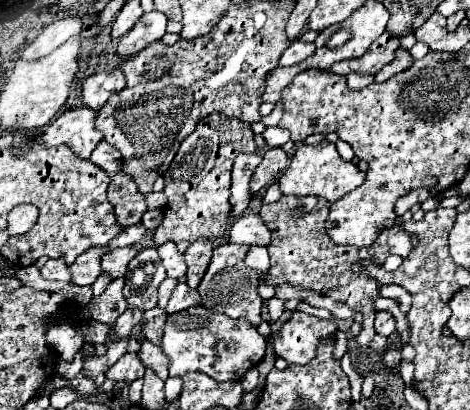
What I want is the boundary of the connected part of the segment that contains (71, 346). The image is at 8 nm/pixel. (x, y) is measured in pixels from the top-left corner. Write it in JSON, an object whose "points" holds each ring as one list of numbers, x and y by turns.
{"points":[[59,323,55,327,49,327,45,337,47,337,49,345,57,349,59,357,67,363,71,363,75,359,77,351,85,343,81,329,77,325,69,325,69,323]]}

